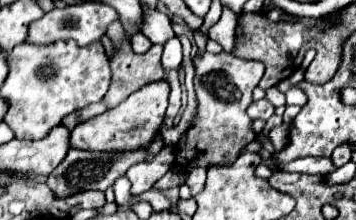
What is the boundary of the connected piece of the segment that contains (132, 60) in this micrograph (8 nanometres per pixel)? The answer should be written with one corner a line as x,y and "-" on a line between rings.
113,23
107,31
111,43
113,43
113,57
111,57
111,71
113,71
113,81
111,87
107,91
107,95
103,97
103,101
107,103
107,107
117,107
119,103
123,103
125,97
129,97
129,93
139,91
139,87
153,83
153,81
161,81
163,79
163,67
161,67
161,53
163,47
161,45
153,45
147,53
137,55
131,49
131,39
127,37
125,29
121,23

